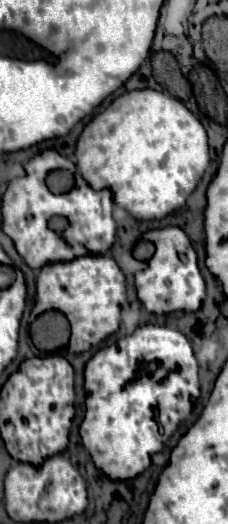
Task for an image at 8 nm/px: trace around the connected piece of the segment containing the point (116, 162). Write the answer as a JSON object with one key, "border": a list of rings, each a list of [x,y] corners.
{"border":[[[151,88],[125,92],[115,98],[109,108],[97,114],[83,128],[77,140],[75,158],[81,176],[87,180],[87,184],[91,184],[91,188],[109,188],[115,196],[115,204],[129,210],[139,220],[163,218],[181,208],[203,178],[211,160],[207,132],[199,118],[181,100]]]}

